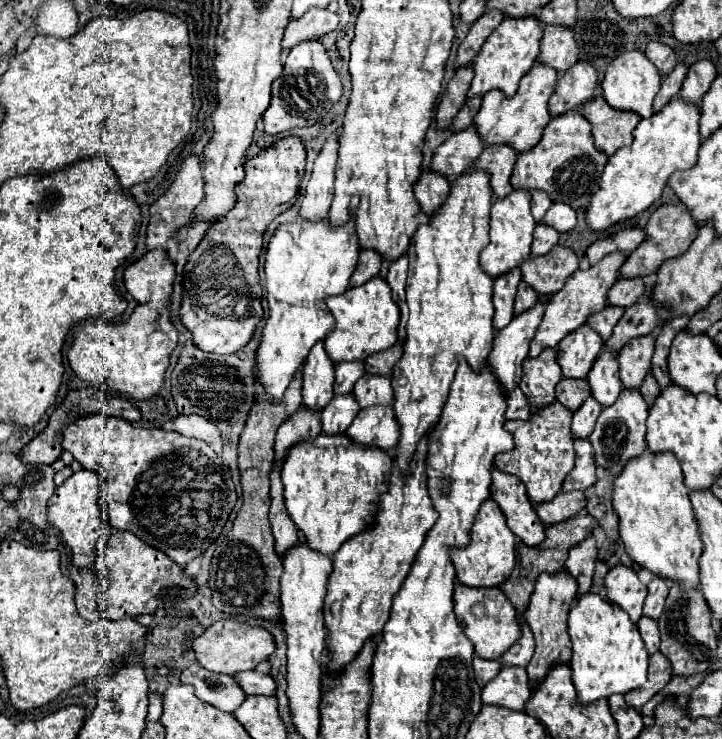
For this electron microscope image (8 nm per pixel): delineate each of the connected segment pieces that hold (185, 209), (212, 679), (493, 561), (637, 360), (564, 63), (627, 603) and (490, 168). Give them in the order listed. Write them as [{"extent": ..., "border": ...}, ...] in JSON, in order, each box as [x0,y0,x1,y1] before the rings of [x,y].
[{"extent":[147,154,203,248],"border":[[[191,154],[183,160],[173,184],[165,190],[163,196],[159,196],[151,206],[149,206],[149,226],[147,226],[147,248],[167,248],[167,244],[173,240],[173,236],[191,220],[193,208],[203,200],[203,176],[199,168],[199,156]]]},{"extent":[181,662,245,712],"border":[[[197,662],[181,672],[181,684],[191,684],[201,700],[209,702],[219,710],[235,712],[239,704],[245,700],[245,694],[237,686],[233,676],[207,672]]]},{"extent":[451,498,517,588],"border":[[[489,498],[481,506],[481,510],[475,518],[469,546],[451,550],[451,558],[453,558],[455,570],[457,570],[457,580],[461,584],[471,586],[471,588],[497,588],[497,586],[501,586],[509,578],[509,574],[513,572],[513,568],[517,564],[515,546],[517,546],[517,538],[507,528],[507,522],[505,522],[501,508],[495,504],[495,500]]]},{"extent":[619,336,655,390],"border":[[[641,336],[631,340],[623,352],[619,352],[619,378],[623,382],[623,388],[633,390],[639,388],[643,378],[649,374],[651,368],[651,356],[655,350],[655,336]]]},{"extent":[537,24,579,74],"border":[[[549,24],[543,28],[541,52],[537,56],[539,64],[549,66],[559,74],[563,74],[577,62],[577,54],[579,54],[579,48],[571,28],[557,28]]]},{"extent":[605,564,647,622],"border":[[[617,564],[605,576],[605,590],[607,590],[605,596],[609,598],[609,602],[625,610],[631,622],[637,622],[641,618],[643,602],[647,596],[647,586],[637,578],[635,570],[623,564]]]},{"extent":[471,144,517,198],"border":[[[501,144],[501,146],[493,146],[481,152],[481,156],[473,162],[471,170],[487,170],[491,176],[491,190],[495,194],[495,198],[505,198],[513,192],[511,184],[509,184],[509,176],[513,172],[517,160],[517,152],[513,152],[509,146]]]}]

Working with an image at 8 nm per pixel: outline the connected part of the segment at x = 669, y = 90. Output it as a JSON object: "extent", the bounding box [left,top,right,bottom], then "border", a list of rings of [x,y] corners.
{"extent":[653,64,687,112],"border":[[[677,64],[675,70],[673,70],[669,76],[663,78],[661,90],[659,90],[659,94],[655,96],[655,100],[653,100],[653,110],[655,110],[655,112],[659,112],[663,106],[669,104],[669,100],[673,100],[673,98],[679,94],[681,84],[683,84],[683,80],[685,80],[685,74],[687,74],[687,66],[685,66],[685,64]]]}

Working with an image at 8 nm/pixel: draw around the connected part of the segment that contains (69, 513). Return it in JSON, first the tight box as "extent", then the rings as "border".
{"extent":[47,470,109,568],"border":[[[79,470],[71,478],[67,478],[51,496],[47,502],[47,520],[51,526],[55,526],[61,532],[63,542],[71,548],[73,554],[73,566],[77,568],[89,568],[97,560],[97,542],[101,536],[105,536],[109,530],[105,526],[105,512],[101,506],[103,496],[103,482],[101,478],[91,470]]]}

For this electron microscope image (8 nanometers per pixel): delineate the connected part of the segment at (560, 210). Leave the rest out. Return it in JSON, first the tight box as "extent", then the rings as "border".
{"extent":[541,204,575,232],"border":[[[551,204],[541,224],[547,224],[557,232],[569,232],[575,226],[575,210],[569,208],[567,204]]]}

